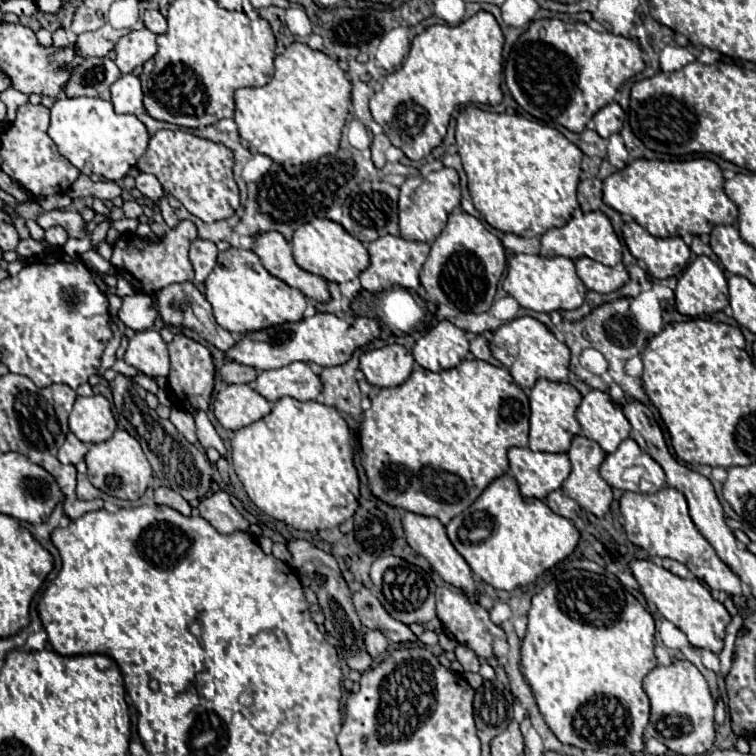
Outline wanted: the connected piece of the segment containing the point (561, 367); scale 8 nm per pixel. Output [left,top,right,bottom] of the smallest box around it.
[490,317,570,389]

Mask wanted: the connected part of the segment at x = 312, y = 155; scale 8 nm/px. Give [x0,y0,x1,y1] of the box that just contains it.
[234,43,350,165]

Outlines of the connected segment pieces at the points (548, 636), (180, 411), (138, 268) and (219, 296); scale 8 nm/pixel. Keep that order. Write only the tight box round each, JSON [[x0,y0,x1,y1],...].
[[520,569,658,755],[170,405,198,443],[110,219,198,295],[206,247,306,335]]

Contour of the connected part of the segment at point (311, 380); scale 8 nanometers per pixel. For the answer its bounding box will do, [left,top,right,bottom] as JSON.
[254,361,322,403]

